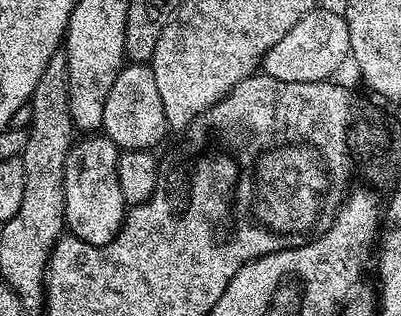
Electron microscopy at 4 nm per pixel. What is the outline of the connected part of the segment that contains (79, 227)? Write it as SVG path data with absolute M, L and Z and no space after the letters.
M87 135L83 142L72 144L65 159L65 225L70 236L81 239L90 245L109 243L119 233L123 218L129 208L121 195L121 183L117 183L117 159L120 148L105 135Z

